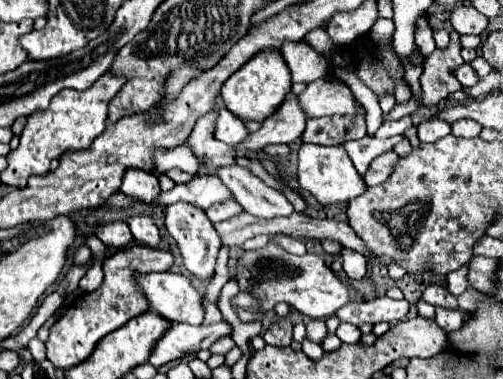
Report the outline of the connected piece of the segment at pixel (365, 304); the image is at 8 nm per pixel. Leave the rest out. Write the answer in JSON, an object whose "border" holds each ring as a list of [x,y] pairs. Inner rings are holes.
{"border":[[[377,297],[373,301],[361,301],[361,303],[349,303],[336,312],[341,323],[379,323],[379,321],[403,321],[409,311],[409,303],[405,299],[395,301],[389,297]]]}

